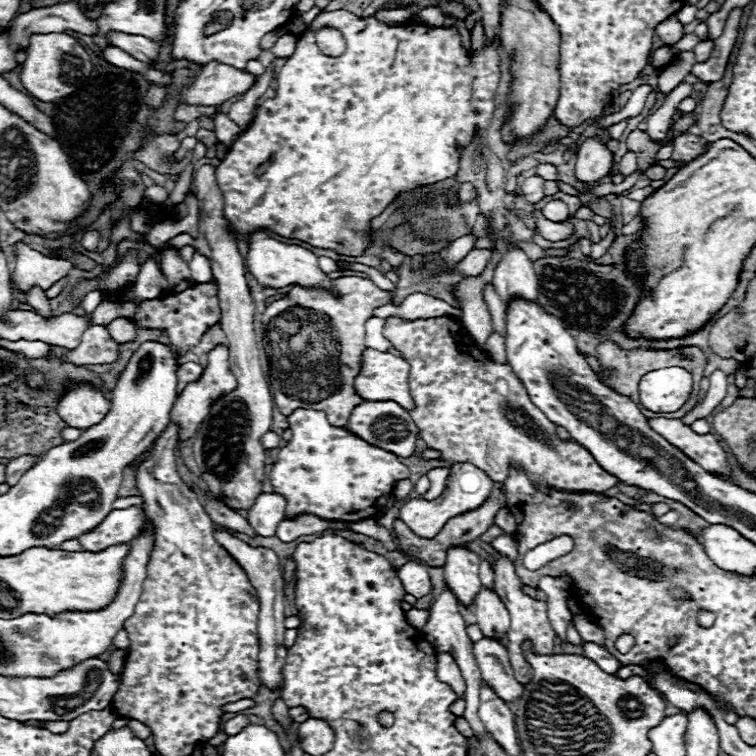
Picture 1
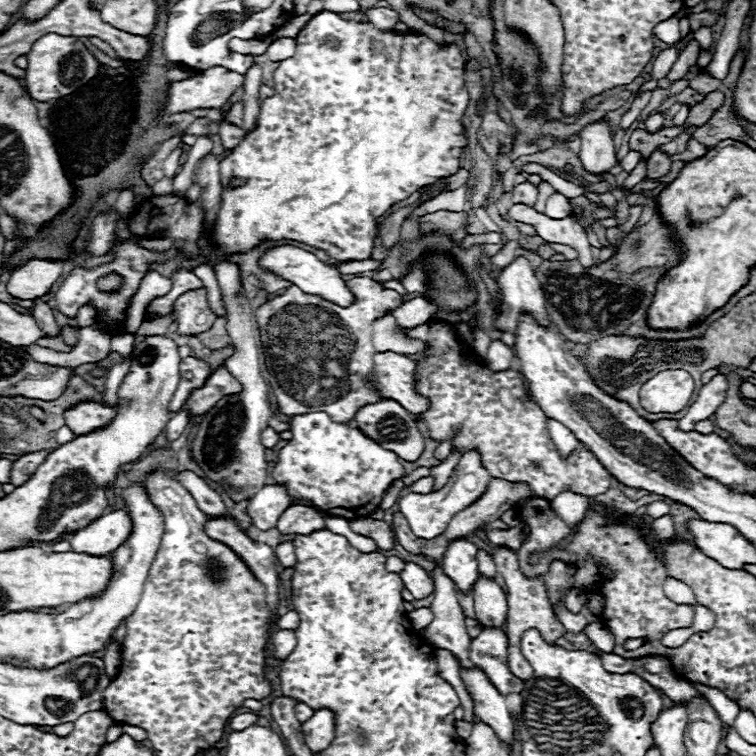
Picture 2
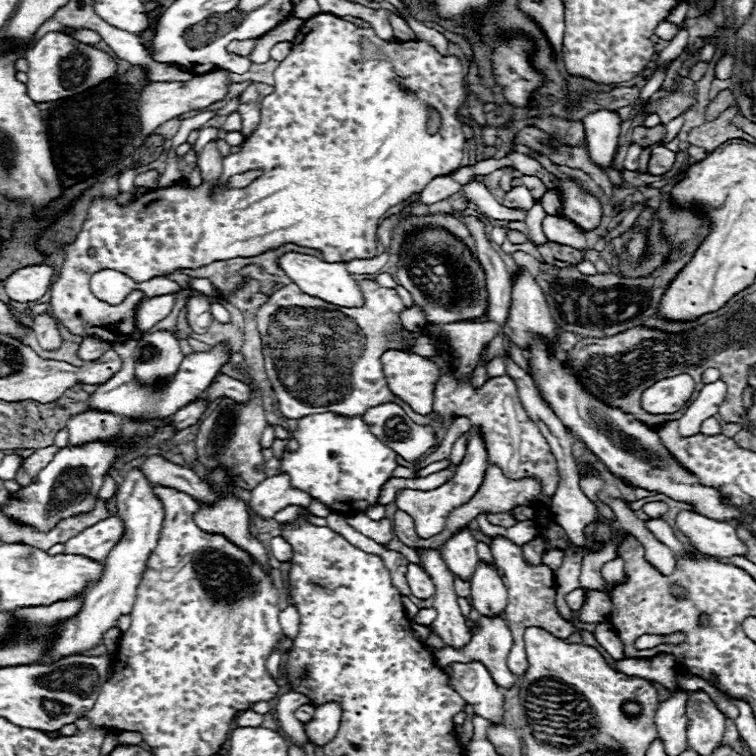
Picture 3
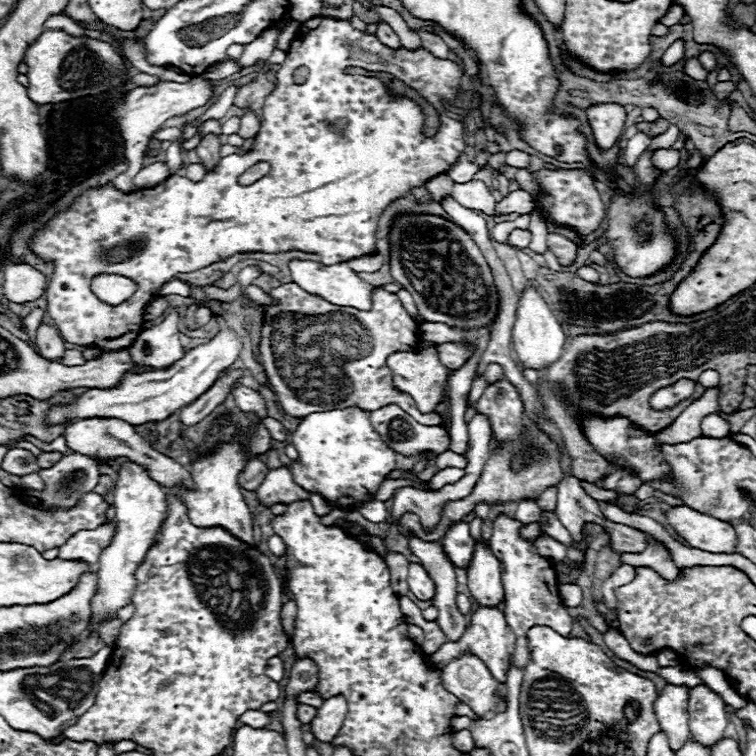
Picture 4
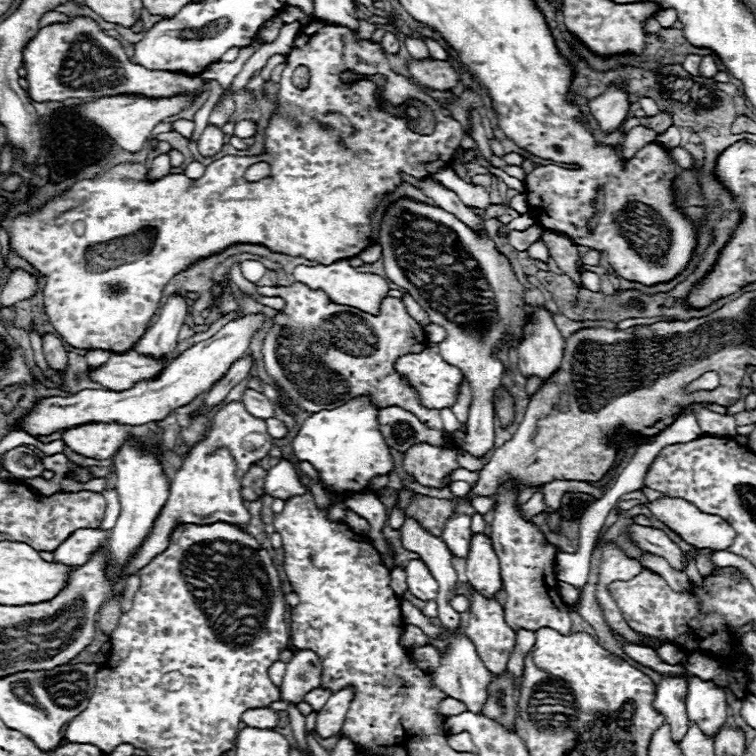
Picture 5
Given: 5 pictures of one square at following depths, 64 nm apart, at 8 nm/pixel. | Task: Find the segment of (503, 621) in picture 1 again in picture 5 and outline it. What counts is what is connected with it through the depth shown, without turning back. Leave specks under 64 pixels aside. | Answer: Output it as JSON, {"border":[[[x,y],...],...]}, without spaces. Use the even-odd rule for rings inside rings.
{"border":[[[474,534],[470,540],[470,552],[466,556],[466,580],[482,596],[496,596],[502,588],[500,562],[492,548],[492,542],[484,534]]]}

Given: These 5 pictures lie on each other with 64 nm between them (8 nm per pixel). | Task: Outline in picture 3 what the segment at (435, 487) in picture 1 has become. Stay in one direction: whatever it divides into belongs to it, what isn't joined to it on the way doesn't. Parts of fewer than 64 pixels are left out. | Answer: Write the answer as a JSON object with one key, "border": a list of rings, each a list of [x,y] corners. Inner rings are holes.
{"border":[[[460,436],[454,446],[452,446],[452,452],[450,452],[450,466],[448,468],[454,468],[462,458],[464,458],[464,452],[466,452],[466,438]]]}

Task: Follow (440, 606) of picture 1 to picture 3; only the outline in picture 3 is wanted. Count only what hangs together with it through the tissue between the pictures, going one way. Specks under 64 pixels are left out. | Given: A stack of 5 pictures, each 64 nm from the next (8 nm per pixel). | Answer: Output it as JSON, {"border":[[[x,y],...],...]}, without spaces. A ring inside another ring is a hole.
{"border":[[[418,550],[422,556],[424,568],[434,580],[436,594],[432,608],[436,610],[436,620],[430,624],[432,632],[444,642],[444,646],[464,648],[470,642],[470,628],[458,608],[458,596],[454,592],[454,576],[446,568],[440,552],[436,550]]]}

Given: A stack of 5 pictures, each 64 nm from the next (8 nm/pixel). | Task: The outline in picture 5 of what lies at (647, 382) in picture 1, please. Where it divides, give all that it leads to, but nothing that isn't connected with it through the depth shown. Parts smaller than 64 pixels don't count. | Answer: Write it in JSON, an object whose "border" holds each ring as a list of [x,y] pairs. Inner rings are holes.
{"border":[[[706,372],[700,378],[686,386],[686,392],[698,390],[712,390],[719,385],[719,377],[716,372]]]}

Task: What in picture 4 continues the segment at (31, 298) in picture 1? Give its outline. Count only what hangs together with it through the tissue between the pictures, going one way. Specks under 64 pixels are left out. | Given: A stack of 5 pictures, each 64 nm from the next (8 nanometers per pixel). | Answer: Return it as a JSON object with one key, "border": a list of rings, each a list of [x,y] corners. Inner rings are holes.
{"border":[[[40,324],[36,330],[36,344],[46,360],[56,360],[64,354],[64,340],[54,324]]]}

